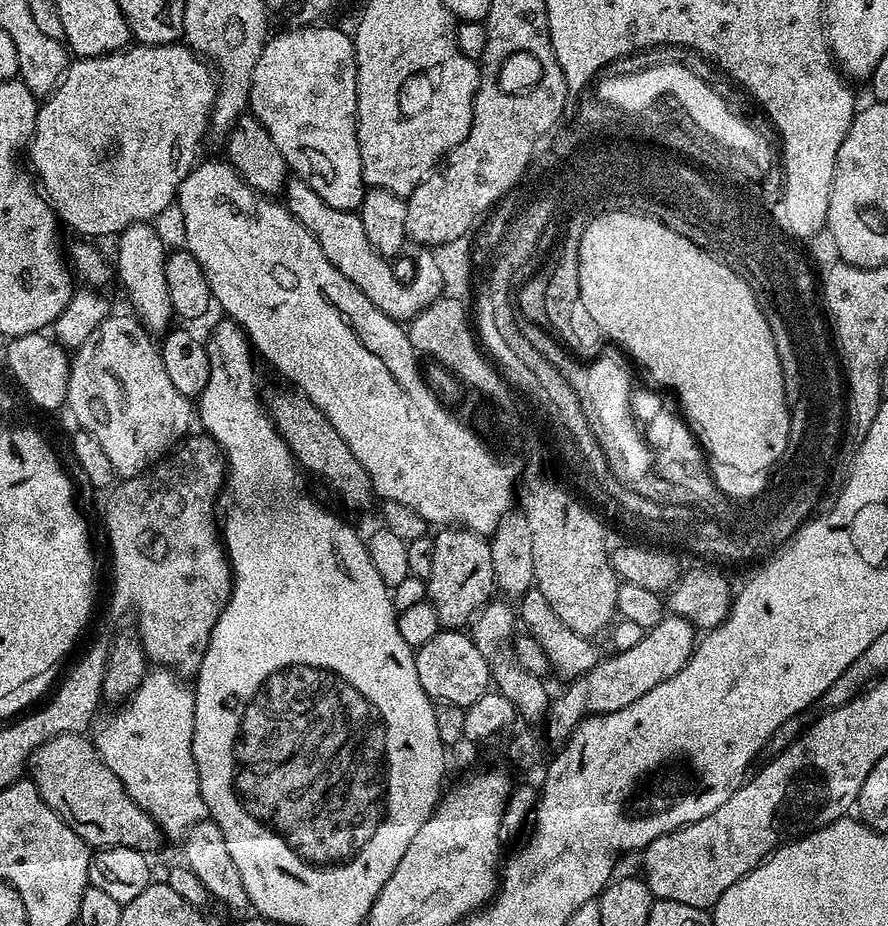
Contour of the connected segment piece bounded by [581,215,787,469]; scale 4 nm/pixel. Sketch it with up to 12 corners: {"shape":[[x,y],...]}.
{"shape":[[605,216],[584,303],[738,468],[784,448],[776,338],[743,276]]}

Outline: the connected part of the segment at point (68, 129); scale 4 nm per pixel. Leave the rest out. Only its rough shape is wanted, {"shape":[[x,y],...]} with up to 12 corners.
{"shape":[[177,42],[73,59],[31,175],[81,237],[155,221],[217,77]]}

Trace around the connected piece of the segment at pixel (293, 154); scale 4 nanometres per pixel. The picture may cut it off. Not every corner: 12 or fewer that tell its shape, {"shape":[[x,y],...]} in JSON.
{"shape":[[269,35],[248,108],[335,210],[366,191],[356,46]]}

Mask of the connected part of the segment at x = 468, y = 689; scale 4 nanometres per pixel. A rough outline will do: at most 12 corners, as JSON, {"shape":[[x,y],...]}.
{"shape":[[441,630],[415,649],[434,702],[467,710],[492,671],[471,635]]}

